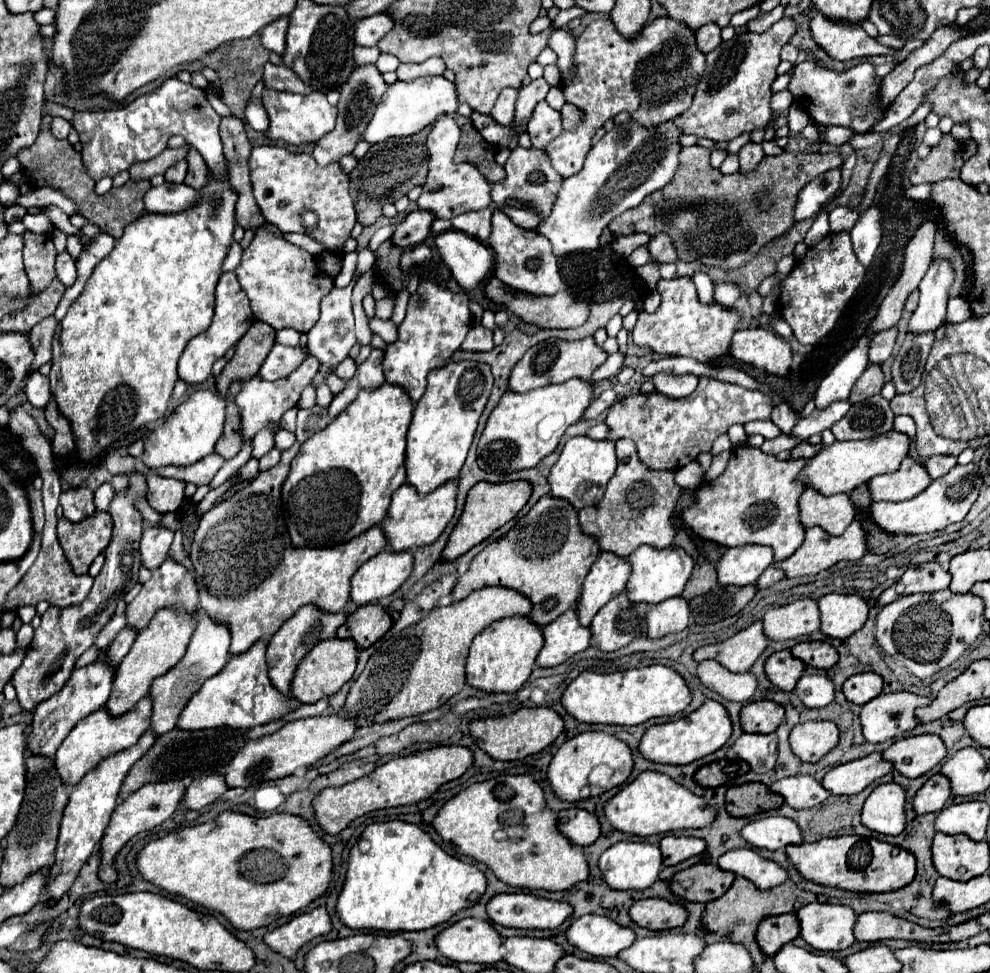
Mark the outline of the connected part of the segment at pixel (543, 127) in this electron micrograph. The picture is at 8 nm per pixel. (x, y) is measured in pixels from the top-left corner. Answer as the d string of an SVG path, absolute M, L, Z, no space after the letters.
M546 100L536 104L532 118L528 122L528 134L534 148L544 150L562 132L562 116L558 110L550 108Z

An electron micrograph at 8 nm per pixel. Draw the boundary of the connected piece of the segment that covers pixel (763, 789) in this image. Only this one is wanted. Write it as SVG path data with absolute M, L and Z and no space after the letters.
M746 782L740 786L732 786L726 792L726 810L732 816L754 816L758 812L766 812L782 806L782 798L768 790L768 786L758 782Z

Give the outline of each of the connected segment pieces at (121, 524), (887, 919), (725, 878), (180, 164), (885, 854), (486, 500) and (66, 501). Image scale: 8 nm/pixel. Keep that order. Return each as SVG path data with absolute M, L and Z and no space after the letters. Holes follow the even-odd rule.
M134 472L128 480L128 486L124 492L116 492L108 514L112 516L114 530L108 548L104 550L104 566L100 574L94 578L94 586L88 594L88 598L78 604L76 608L54 608L50 606L42 614L42 622L34 632L34 640L28 646L28 656L24 658L24 664L18 668L18 672L12 676L12 684L18 692L18 702L24 710L34 710L36 704L56 694L64 682L68 680L76 658L86 652L94 638L100 634L100 630L106 626L106 622L114 616L114 608L120 596L130 592L130 588L138 582L138 568L140 568L140 540L142 540L142 524L144 518L134 506L138 498L144 498L148 494L146 476L142 472Z
M864 912L864 914L858 914L856 918L856 924L854 924L854 936L856 936L856 942L876 942L876 940L886 940L886 938L902 938L902 940L914 940L914 942L944 942L944 940L952 940L952 942L960 942L968 936L964 936L964 924L956 924L950 928L922 928L918 924L912 924L904 918L898 918L898 916L892 916L888 912Z
M696 864L690 866L678 874L674 874L674 878L668 882L670 892L684 898L686 902L710 902L716 900L718 896L722 896L726 892L726 888L732 884L734 876L712 866L712 864ZM690 880L692 884L688 888L682 888L680 882Z
M178 160L172 168L168 168L168 172L164 174L164 178L166 178L168 182L184 182L186 168L188 168L188 162L186 162L186 160Z
M838 836L822 838L820 842L786 846L788 860L800 872L802 878L852 892L894 892L912 882L916 874L916 860L904 848L880 842L876 838L862 836Z
M480 482L480 484L476 484L472 488L472 492L468 492L464 512L462 512L456 528L452 530L452 534L448 538L448 544L442 552L442 560L454 562L458 556L466 554L472 546L484 542L494 530L504 526L508 520L512 520L524 508L530 494L532 494L532 490L530 490L528 482L504 482L504 484Z
M70 488L70 490L62 492L64 516L70 522L80 522L86 516L92 516L96 512L92 496L94 496L94 492L86 490L86 488Z

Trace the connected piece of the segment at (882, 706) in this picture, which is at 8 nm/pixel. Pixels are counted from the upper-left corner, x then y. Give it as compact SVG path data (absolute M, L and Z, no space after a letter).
M912 692L880 694L866 702L860 710L862 734L868 742L878 744L892 740L916 726L914 710L928 706L932 698L922 698Z

